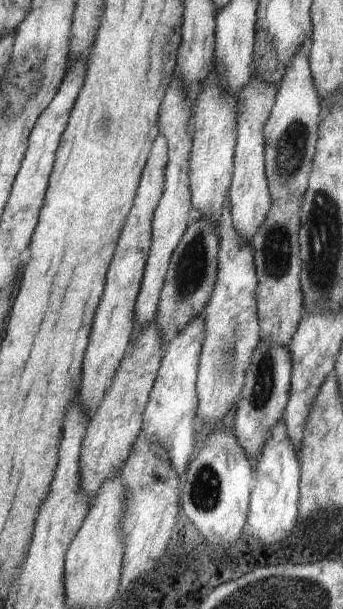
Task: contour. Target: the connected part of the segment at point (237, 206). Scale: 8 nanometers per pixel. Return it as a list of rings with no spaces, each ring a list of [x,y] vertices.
[[[255,74],[253,81],[240,96],[239,114],[241,116],[237,124],[237,145],[235,150],[235,175],[231,186],[231,213],[234,228],[246,243],[252,242],[259,231],[267,222],[271,212],[271,189],[266,172],[265,159],[265,126],[270,118],[271,112],[275,107],[278,86],[269,85],[258,79]]]

